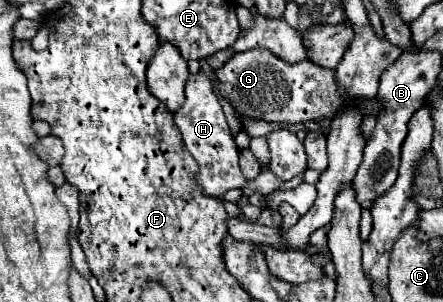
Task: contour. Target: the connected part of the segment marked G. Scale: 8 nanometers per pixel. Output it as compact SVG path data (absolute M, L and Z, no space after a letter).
M269 50L239 52L215 74L219 78L219 94L233 104L239 116L267 122L307 122L325 116L333 118L343 106L335 82L335 70L321 68L309 60L291 66Z

